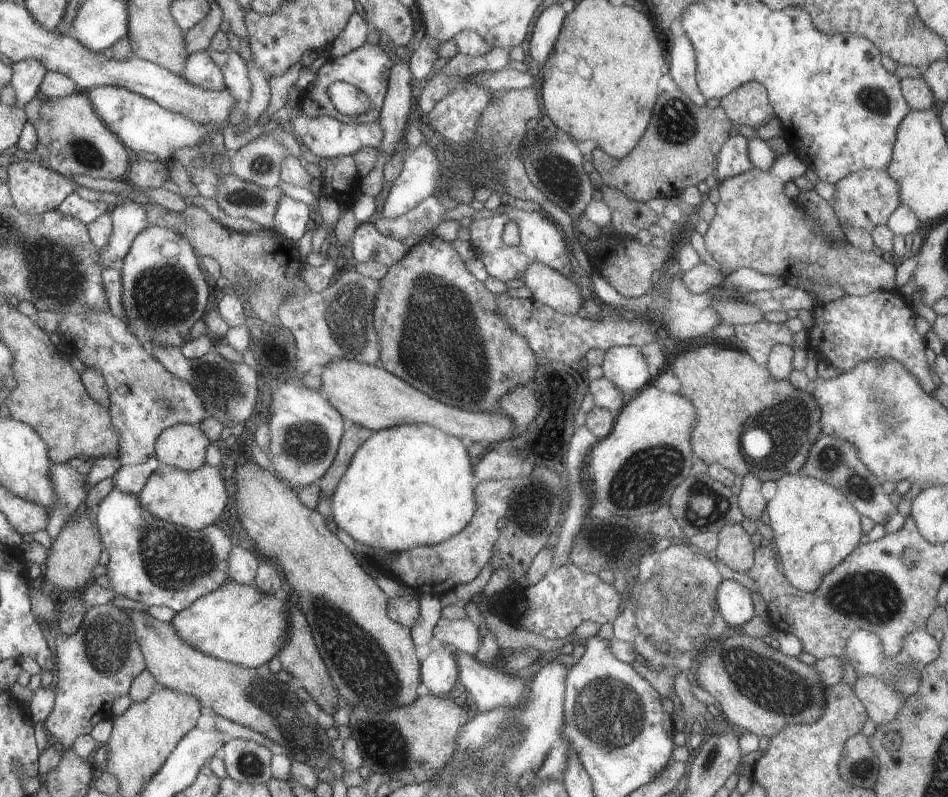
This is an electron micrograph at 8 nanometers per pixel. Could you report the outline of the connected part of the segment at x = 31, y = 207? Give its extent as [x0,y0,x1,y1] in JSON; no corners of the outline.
[8,161,78,215]

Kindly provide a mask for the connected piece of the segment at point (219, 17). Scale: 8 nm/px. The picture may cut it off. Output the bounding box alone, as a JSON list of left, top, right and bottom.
[185,1,225,53]

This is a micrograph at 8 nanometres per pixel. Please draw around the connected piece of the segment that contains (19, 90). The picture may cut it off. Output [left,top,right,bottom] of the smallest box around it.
[12,59,48,107]

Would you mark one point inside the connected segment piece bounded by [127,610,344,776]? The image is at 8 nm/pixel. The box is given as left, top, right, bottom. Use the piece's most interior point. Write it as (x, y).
(254, 698)

